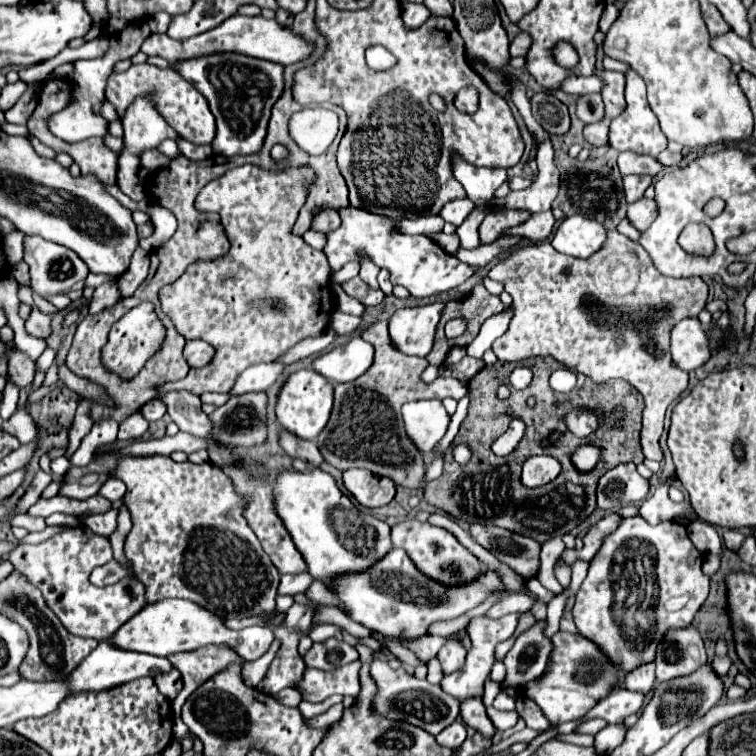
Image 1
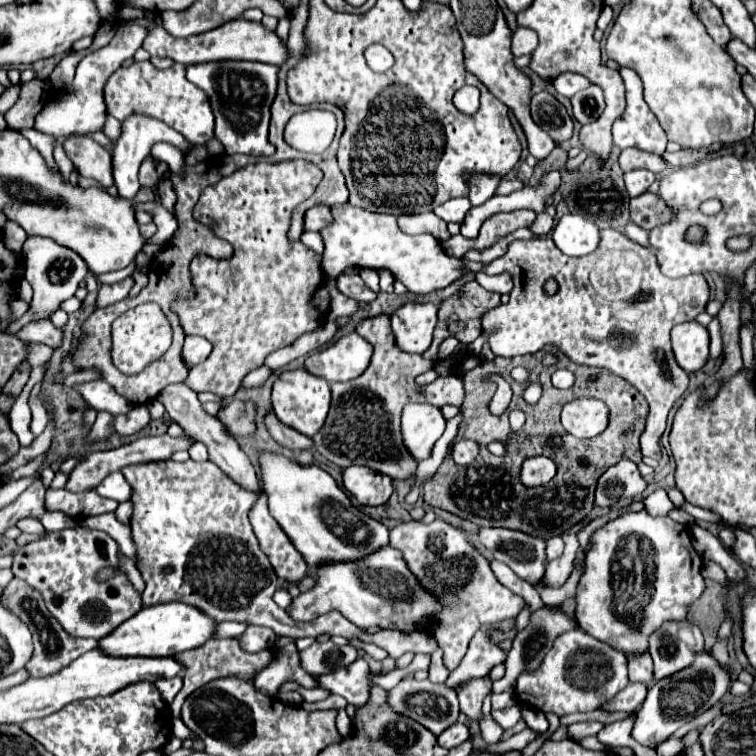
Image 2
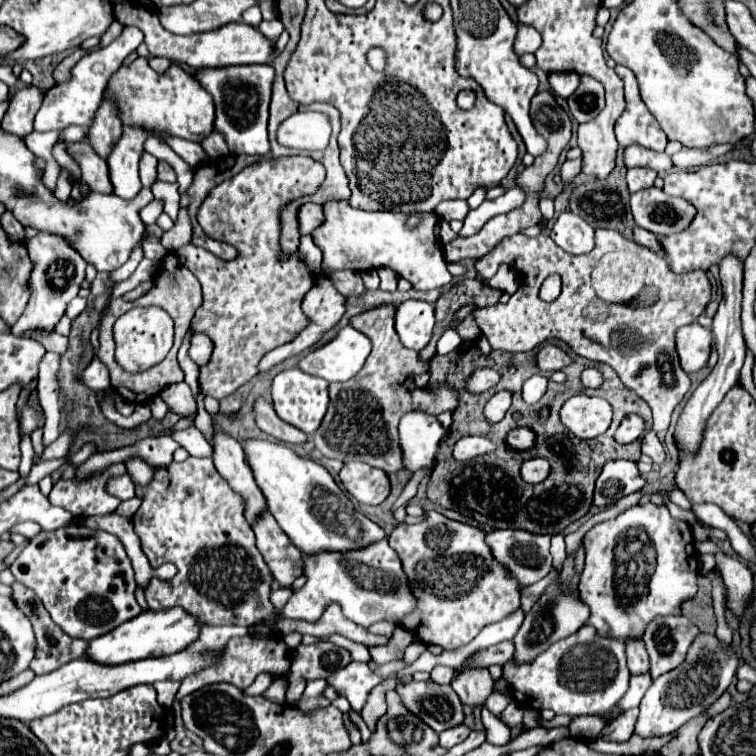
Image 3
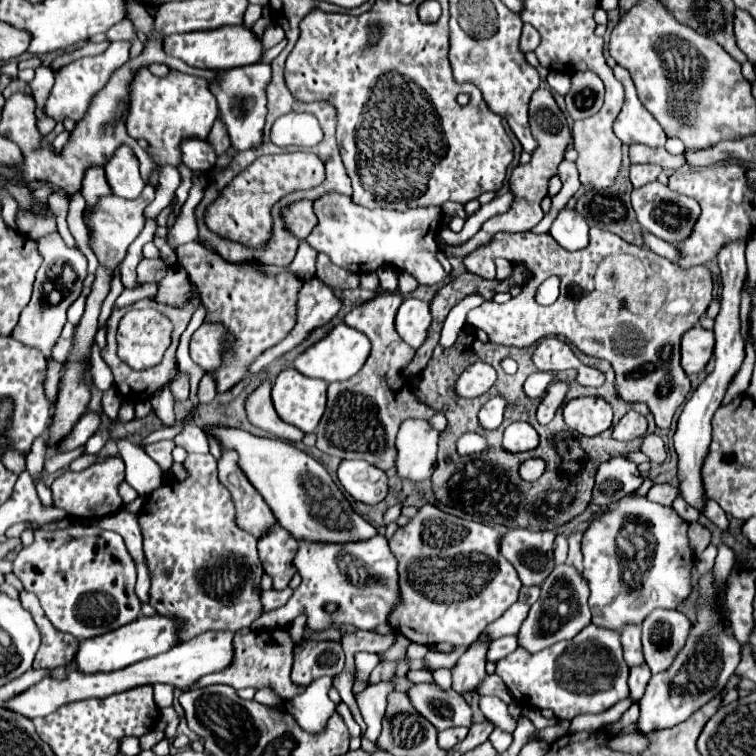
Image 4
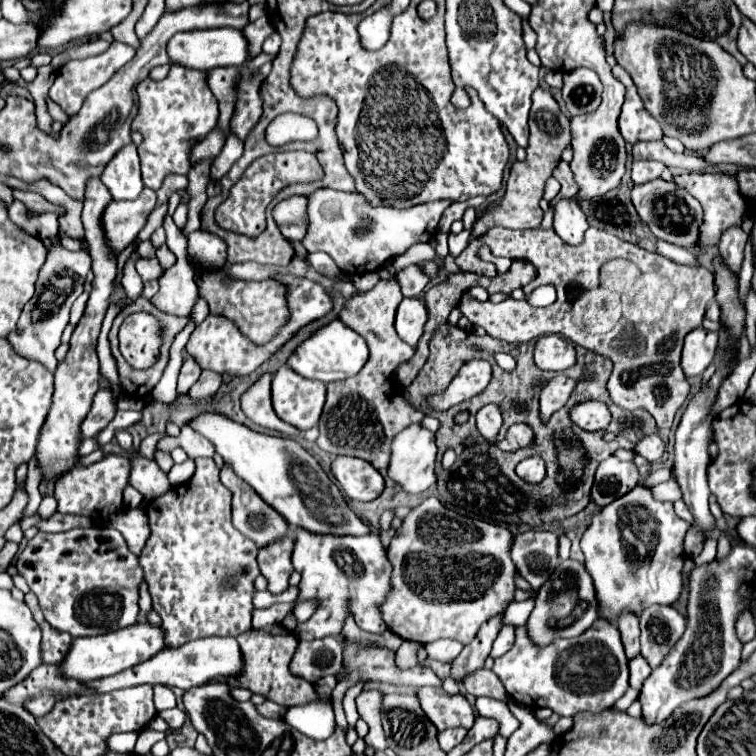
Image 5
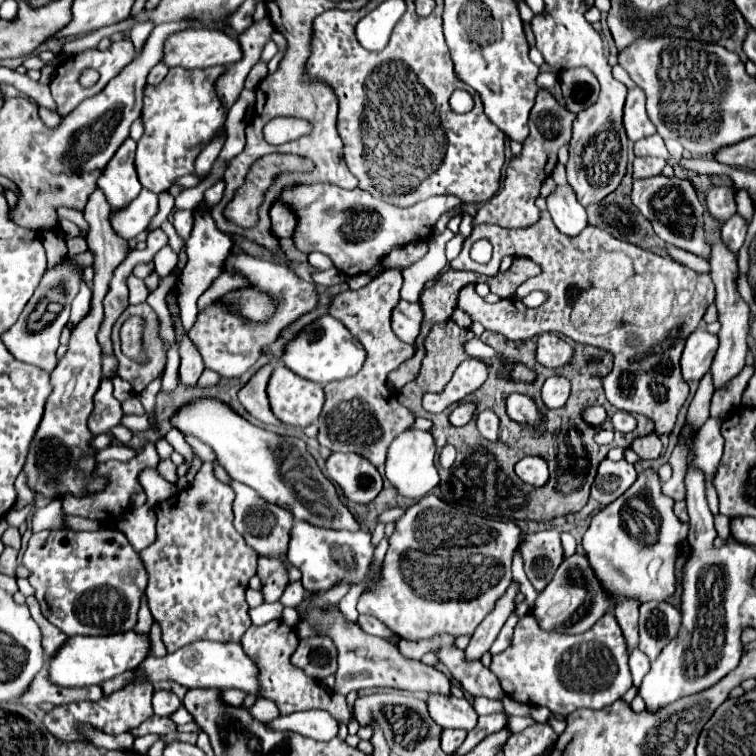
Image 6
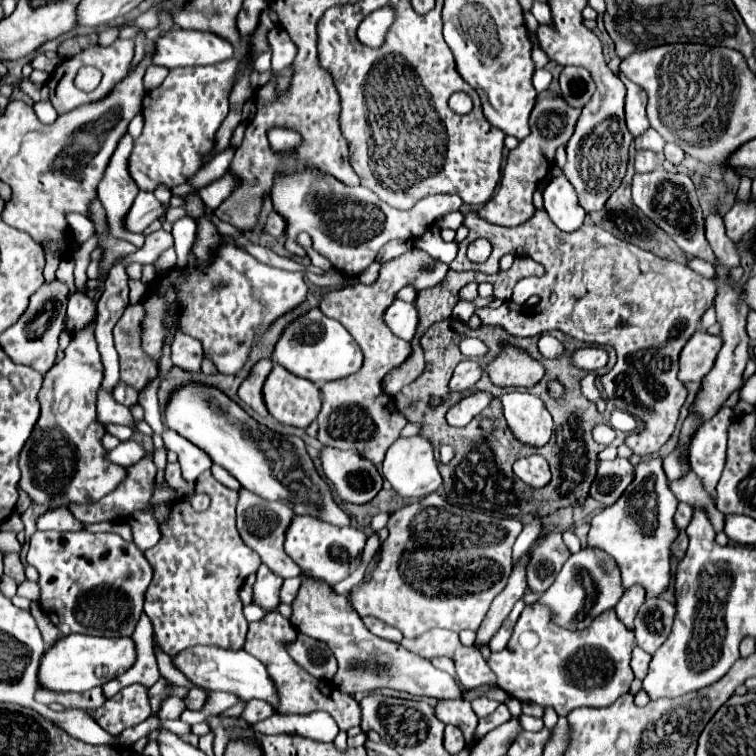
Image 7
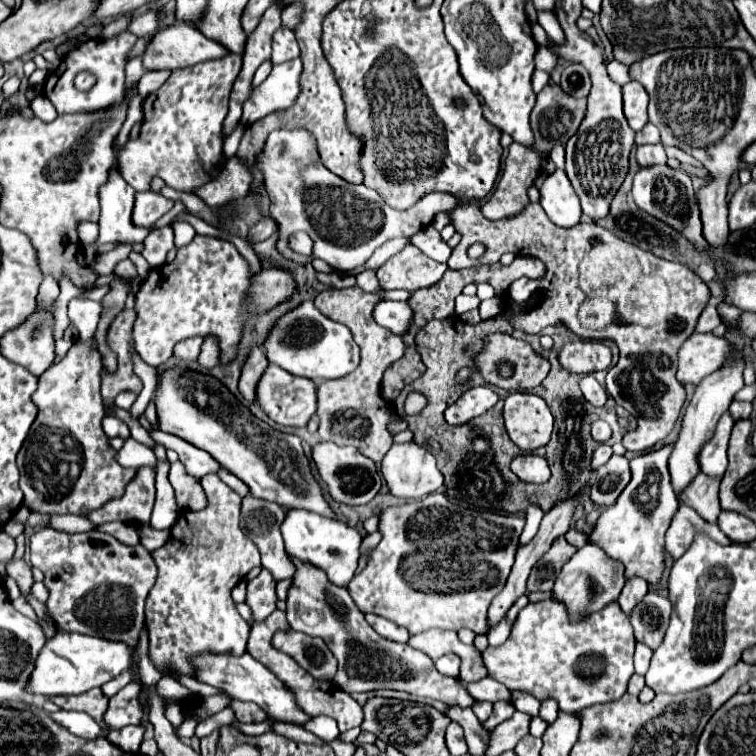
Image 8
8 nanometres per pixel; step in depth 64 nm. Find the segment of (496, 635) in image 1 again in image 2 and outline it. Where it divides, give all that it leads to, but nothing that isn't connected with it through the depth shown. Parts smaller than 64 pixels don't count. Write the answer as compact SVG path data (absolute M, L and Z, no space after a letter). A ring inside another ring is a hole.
M506 619L501 622L483 625L470 640L468 652L462 660L462 664L450 672L446 686L452 690L462 688L466 682L474 678L484 678L496 664L494 660L504 660L504 652L489 639L489 631L492 629L507 631L515 624L515 619Z

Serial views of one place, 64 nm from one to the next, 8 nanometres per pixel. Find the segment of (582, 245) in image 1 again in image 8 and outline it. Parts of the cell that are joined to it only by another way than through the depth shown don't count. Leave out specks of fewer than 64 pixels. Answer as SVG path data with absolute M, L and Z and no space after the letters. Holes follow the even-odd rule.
M556 170L544 180L540 188L542 208L546 210L548 218L560 228L572 228L582 218L580 200L566 176L564 170Z

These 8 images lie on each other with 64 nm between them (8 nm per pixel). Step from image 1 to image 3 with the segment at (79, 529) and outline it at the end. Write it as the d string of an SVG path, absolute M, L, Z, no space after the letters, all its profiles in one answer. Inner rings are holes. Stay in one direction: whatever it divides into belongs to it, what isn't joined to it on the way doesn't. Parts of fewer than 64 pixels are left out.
M76 524L54 532L42 530L20 552L10 570L18 582L38 594L52 620L72 638L94 640L142 612L134 598L132 564L120 540L102 530Z

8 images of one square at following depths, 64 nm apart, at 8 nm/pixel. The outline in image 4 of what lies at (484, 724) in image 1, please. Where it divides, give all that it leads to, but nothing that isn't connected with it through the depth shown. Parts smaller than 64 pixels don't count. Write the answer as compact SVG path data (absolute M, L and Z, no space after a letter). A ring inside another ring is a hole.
M472 644L470 650L452 668L452 688L458 694L476 694L478 686L488 676L486 672L486 644Z

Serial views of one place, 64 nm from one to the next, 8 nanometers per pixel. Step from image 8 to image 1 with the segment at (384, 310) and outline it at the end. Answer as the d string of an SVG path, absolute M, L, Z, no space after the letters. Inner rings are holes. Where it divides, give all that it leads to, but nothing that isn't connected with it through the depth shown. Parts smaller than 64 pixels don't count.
M434 302L420 308L402 308L390 318L392 344L408 354L426 358L434 344L434 332L446 302Z

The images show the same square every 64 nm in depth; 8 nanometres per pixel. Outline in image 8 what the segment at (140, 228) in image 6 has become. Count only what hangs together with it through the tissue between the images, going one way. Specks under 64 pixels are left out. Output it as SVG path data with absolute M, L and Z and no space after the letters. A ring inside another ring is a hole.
M136 192L136 204L132 212L134 226L150 228L160 216L164 216L168 210L172 210L174 200L164 198L154 192Z

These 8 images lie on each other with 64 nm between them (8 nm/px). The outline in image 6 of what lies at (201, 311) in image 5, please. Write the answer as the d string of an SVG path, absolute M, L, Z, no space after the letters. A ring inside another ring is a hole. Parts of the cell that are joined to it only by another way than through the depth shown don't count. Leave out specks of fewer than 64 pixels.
M222 272L222 274L212 282L212 286L198 298L198 310L204 310L208 304L212 304L212 300L216 300L216 298L222 296L222 294L226 294L228 290L244 287L248 284L248 280L241 272Z

